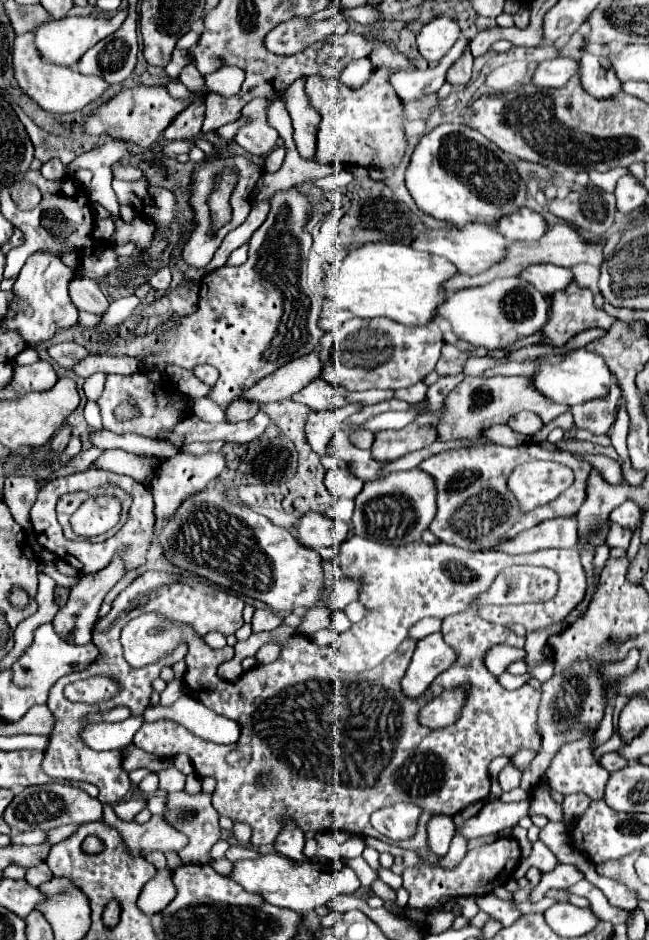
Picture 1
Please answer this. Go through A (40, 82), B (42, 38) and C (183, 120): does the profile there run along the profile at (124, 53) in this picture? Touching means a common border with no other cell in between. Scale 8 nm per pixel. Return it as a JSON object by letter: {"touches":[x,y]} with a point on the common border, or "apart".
{"A":{"touches":[92,75]},"B":{"touches":[100,40]},"C":"apart"}

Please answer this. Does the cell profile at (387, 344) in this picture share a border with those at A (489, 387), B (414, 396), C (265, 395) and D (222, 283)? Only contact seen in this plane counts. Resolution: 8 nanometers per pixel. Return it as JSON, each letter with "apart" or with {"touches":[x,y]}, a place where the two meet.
{"A":"apart","B":{"touches":[408,386]},"C":{"touches":[320,362]},"D":{"touches":[319,341]}}

